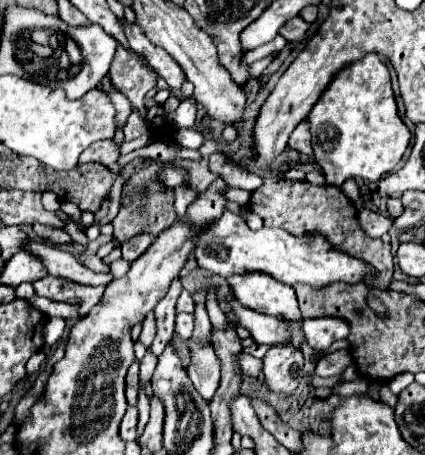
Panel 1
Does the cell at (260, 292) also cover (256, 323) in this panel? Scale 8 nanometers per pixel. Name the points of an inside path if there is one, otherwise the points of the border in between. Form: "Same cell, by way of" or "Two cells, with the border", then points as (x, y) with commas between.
Two cells, with the border (233, 298), (247, 309), (255, 310), (260, 314), (281, 318), (283, 321), (287, 321), (287, 323), (295, 323)

